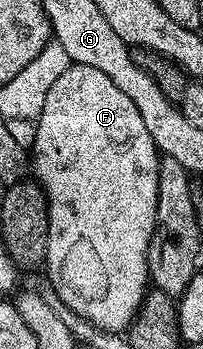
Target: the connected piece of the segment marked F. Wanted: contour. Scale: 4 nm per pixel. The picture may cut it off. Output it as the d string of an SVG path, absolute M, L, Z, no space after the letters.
M71 65L64 72L64 76L56 79L56 84L48 88L48 100L44 100L44 108L36 119L38 127L34 130L34 154L32 150L32 174L44 193L48 204L48 252L44 263L44 271L50 277L50 286L59 299L61 305L68 307L72 312L79 314L84 320L88 320L93 326L107 332L126 332L134 322L143 300L148 293L150 281L150 265L148 264L148 252L150 241L156 228L156 204L158 203L158 181L160 172L158 164L160 151L158 146L148 134L148 128L144 126L144 119L132 104L132 100L100 68L88 68L87 66Z

